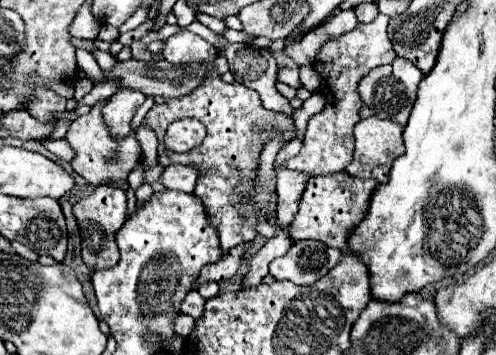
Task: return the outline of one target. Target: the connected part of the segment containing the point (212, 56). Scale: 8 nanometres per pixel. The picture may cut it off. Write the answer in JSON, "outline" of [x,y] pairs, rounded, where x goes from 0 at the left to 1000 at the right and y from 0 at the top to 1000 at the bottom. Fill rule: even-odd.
{"outline":[[[359,90],[335,113],[335,130],[327,141],[331,163],[345,180],[365,183],[373,177],[411,175],[425,180],[440,158],[435,135],[387,90]]]}

